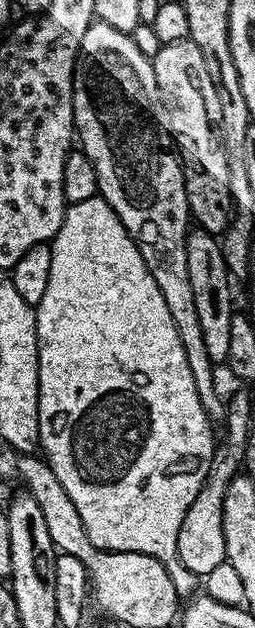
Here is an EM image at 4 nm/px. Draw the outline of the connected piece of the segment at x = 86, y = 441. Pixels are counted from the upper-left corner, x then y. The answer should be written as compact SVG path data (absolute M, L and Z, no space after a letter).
M102 196L70 203L63 214L61 228L56 232L50 247L49 285L46 286L45 296L41 296L38 307L34 311L39 345L39 445L42 457L50 466L53 476L61 480L61 488L65 488L69 500L73 500L73 508L77 508L79 525L83 527L83 531L87 533L87 539L96 549L121 553L145 553L147 556L153 556L159 562L166 563L168 575L171 577L172 591L179 596L194 595L197 576L176 560L177 536L189 506L197 499L198 490L206 480L206 472L217 442L215 438L211 439L213 426L201 408L193 372L189 372L189 360L185 356L185 348L177 336L173 316L169 316L169 308L165 308L165 296L161 296L161 288L157 288L157 280L149 276L149 268L141 252L135 247L131 233L123 227L117 212L113 212L111 205Z

